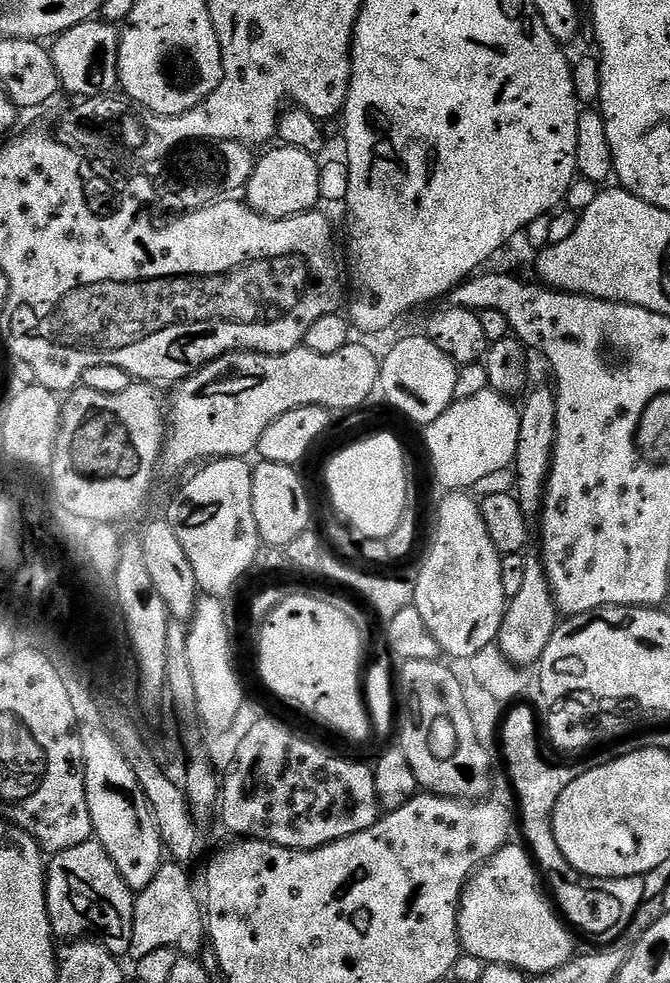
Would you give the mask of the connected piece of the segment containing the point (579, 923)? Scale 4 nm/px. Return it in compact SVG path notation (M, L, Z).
M513 707L502 721L502 748L504 744L508 772L512 775L512 784L516 787L517 798L520 799L518 824L519 827L520 824L524 827L524 836L528 839L526 847L533 861L542 869L547 887L549 884L556 891L554 904L562 913L563 919L577 933L585 932L596 940L616 942L616 939L631 926L640 903L646 900L645 877L594 878L574 870L574 866L566 862L562 850L558 850L558 842L554 842L552 815L558 798L562 798L562 790L566 790L566 786L574 782L578 772L572 768L555 768L540 757L540 748L536 745L536 720L532 717L531 710L515 708Z

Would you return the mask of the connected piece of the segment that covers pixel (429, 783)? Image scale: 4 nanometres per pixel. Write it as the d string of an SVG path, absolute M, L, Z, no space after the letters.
M405 660L398 668L398 746L410 761L417 785L433 796L449 796L451 800L483 800L492 788L492 760L489 749L478 742L474 734L474 722L470 722L470 710L466 710L466 698L462 698L460 677L446 665L434 660Z

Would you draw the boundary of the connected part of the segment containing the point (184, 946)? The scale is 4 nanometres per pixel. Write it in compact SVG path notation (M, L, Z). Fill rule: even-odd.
M165 862L160 865L158 874L154 874L150 886L146 886L136 896L134 930L128 951L128 956L133 961L146 958L146 954L154 954L154 950L163 948L174 948L181 954L196 954L205 947L206 912L202 907L201 897L199 900L192 889L188 871L183 864Z

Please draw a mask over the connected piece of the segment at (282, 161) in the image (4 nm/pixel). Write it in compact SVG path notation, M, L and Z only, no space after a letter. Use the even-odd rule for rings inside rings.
M277 147L255 161L252 177L246 187L248 207L258 214L269 216L271 220L281 220L287 216L313 211L321 203L318 190L320 164L317 157L307 153L305 149Z

